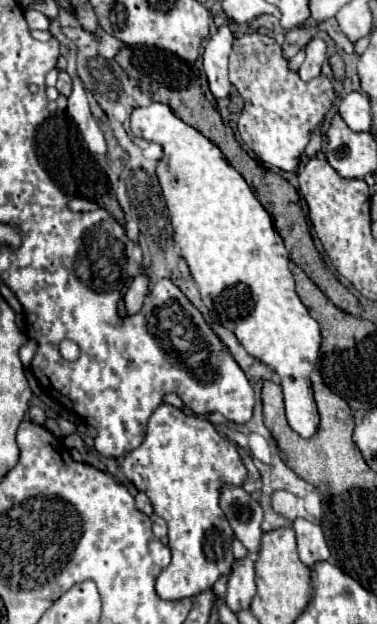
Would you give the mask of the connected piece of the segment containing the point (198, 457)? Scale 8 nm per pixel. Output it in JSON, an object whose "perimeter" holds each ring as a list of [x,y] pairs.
{"perimeter":[[[165,403],[153,411],[145,441],[123,457],[121,471],[139,491],[147,493],[147,497],[153,503],[155,515],[167,521],[171,563],[157,577],[157,595],[165,601],[177,601],[185,597],[197,597],[199,593],[209,591],[221,575],[227,575],[231,571],[231,565],[235,561],[231,553],[233,531],[223,511],[219,509],[221,483],[243,485],[243,481],[247,479],[247,469],[237,453],[235,443],[231,443],[229,439],[223,439],[207,419],[199,415],[187,415],[175,409],[173,405]]]}

